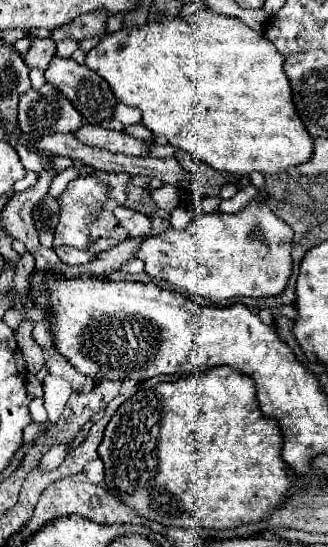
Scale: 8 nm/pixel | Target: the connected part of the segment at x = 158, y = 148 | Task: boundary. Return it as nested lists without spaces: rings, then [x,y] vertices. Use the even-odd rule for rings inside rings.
[[[154,142],[148,150],[148,156],[152,158],[168,158],[168,156],[174,156],[176,148],[170,146],[170,144],[162,144],[162,142]]]

